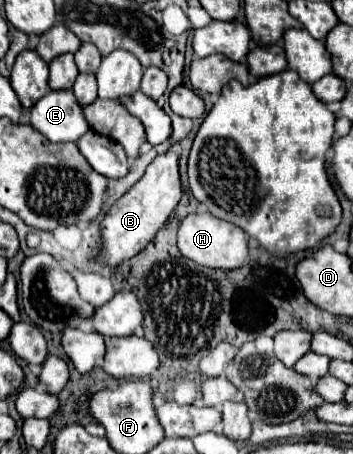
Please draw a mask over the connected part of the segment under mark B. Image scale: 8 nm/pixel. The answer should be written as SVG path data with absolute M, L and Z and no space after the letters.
M168 149L152 161L142 179L122 199L118 199L116 205L112 205L106 219L102 221L102 259L108 265L120 265L122 261L138 255L154 239L154 233L164 227L180 197L182 185L178 173L178 153Z

